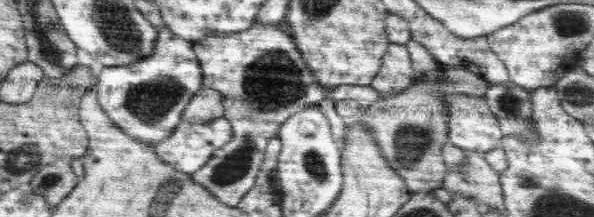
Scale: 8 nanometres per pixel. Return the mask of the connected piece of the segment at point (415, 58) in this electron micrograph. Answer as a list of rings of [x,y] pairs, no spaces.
[[[415,40],[406,43],[408,51],[410,51],[410,59],[412,59],[412,67],[414,68],[414,83],[410,84],[406,89],[412,89],[416,85],[426,85],[428,81],[436,87],[442,83],[445,69],[448,66],[428,53],[421,43],[416,43]]]

